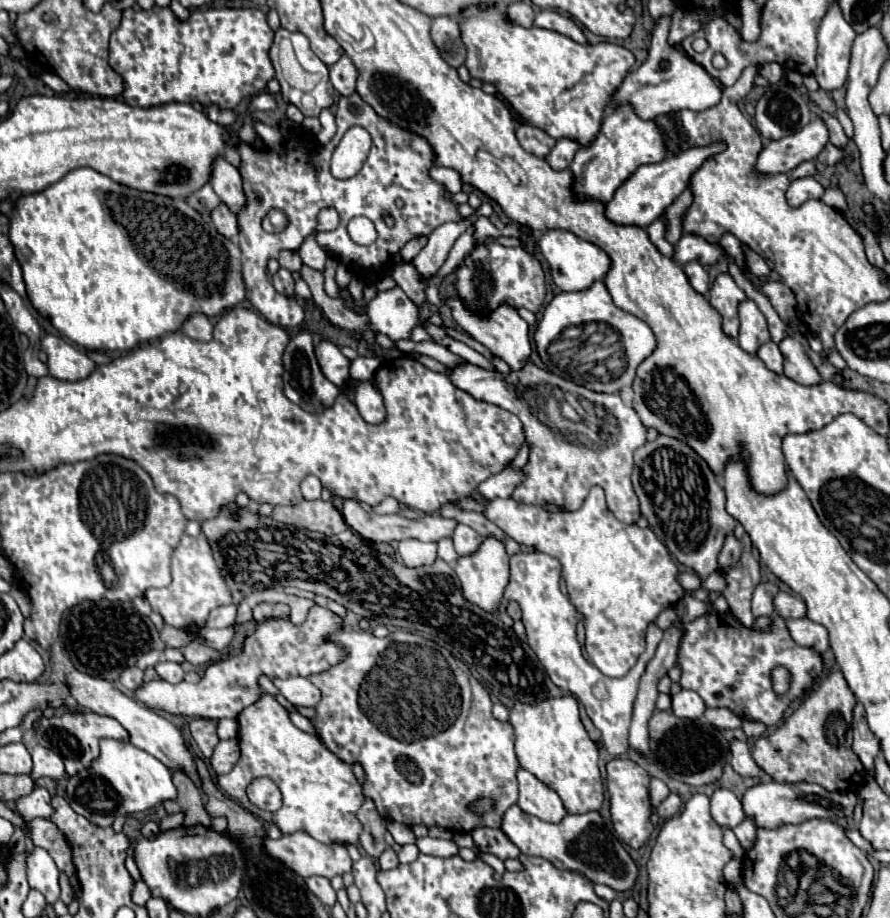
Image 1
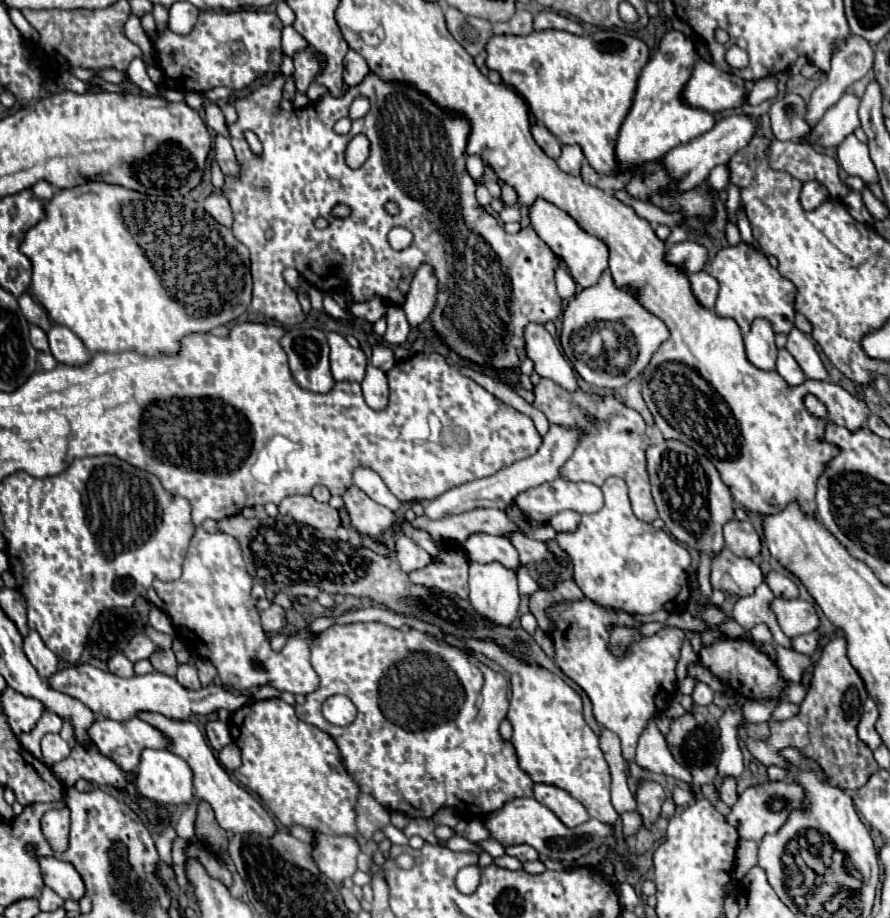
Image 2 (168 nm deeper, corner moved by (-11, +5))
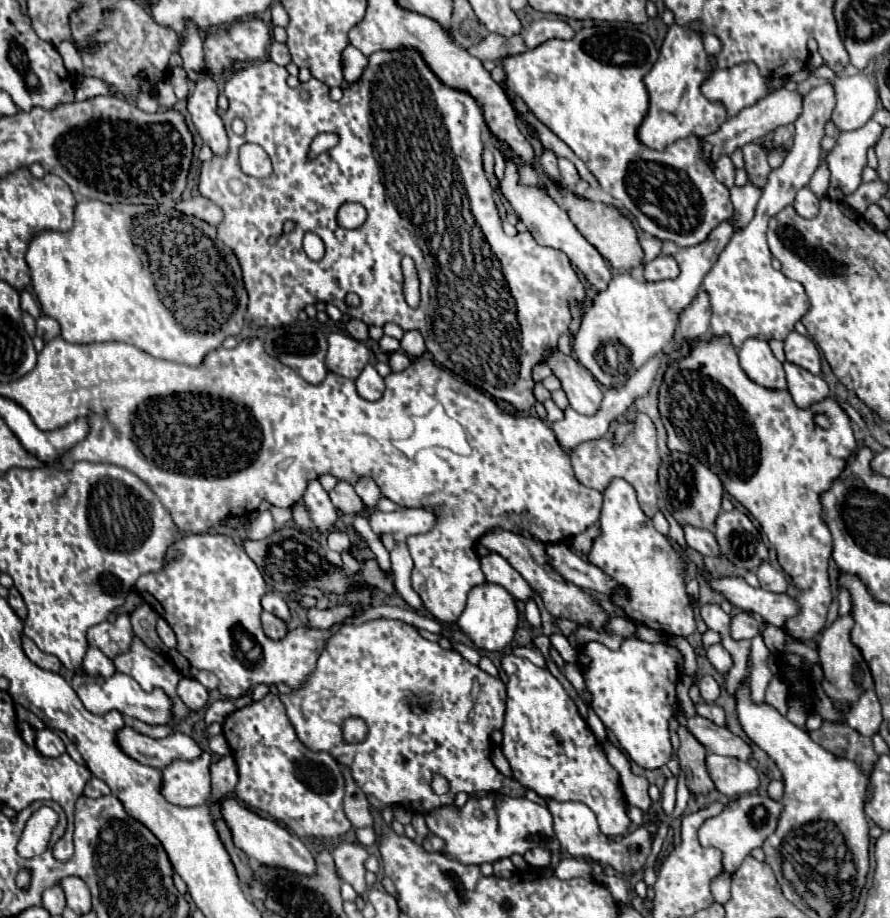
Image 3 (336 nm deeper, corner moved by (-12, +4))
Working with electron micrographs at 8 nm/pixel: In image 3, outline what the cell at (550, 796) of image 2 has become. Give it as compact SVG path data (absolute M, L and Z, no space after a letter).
M547 799L547 803L549 803L549 811L553 815L553 823L555 823L555 835L557 835L561 849L565 853L573 855L575 859L597 861L601 865L609 865L615 871L619 871L621 875L631 875L631 873L643 871L647 855L651 853L651 843L649 843L649 835L647 835L645 825L637 827L635 831L631 831L623 839L619 839L619 843L615 843L613 839L609 839L607 835L603 835L599 831L597 819L587 805L583 805L583 803L559 803L553 799Z

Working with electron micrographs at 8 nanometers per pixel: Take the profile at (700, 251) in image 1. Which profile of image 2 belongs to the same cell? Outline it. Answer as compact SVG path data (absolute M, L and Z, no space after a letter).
M692 240L678 242L678 244L668 248L666 260L672 262L672 264L682 266L688 274L692 274L692 272L698 272L698 270L702 270L706 266L708 248L698 244L698 242L692 242Z

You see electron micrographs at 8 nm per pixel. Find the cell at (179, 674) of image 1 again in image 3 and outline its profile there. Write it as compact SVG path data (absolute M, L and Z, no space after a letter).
M183 677L179 681L179 697L183 699L183 703L191 709L191 711L199 711L207 705L207 699L209 699L209 693L207 689L195 681L195 679L189 679L189 677Z

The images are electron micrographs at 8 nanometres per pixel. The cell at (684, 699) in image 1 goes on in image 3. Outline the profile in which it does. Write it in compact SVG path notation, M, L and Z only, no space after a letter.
M703 675L699 679L699 691L701 691L703 701L707 701L707 703L713 703L719 697L719 685L711 675Z

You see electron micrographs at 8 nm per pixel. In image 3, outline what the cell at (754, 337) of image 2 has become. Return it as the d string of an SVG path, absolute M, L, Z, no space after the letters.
M745 341L745 345L739 349L739 363L753 383L765 389L787 389L783 365L771 353L767 341Z

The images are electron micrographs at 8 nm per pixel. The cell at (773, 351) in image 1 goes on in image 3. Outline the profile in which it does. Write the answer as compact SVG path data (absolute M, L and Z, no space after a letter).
M785 363L785 373L787 373L787 383L789 383L789 393L797 407L807 409L813 403L819 403L829 397L829 387L819 375L811 375L809 371Z

